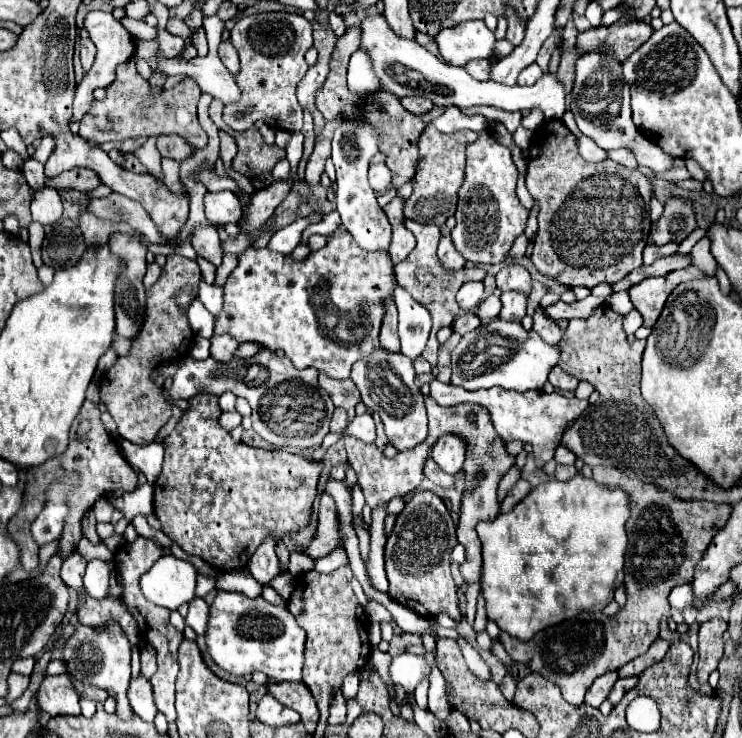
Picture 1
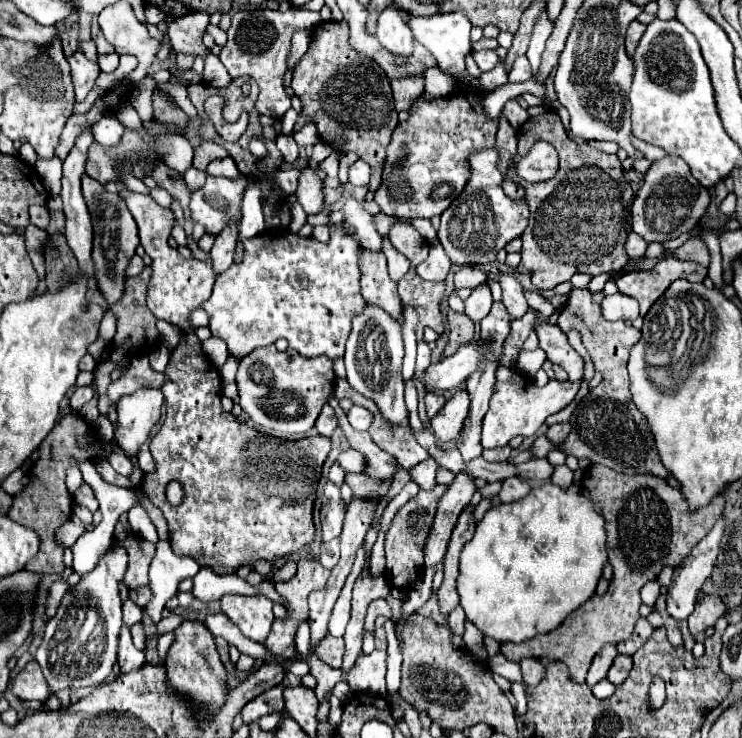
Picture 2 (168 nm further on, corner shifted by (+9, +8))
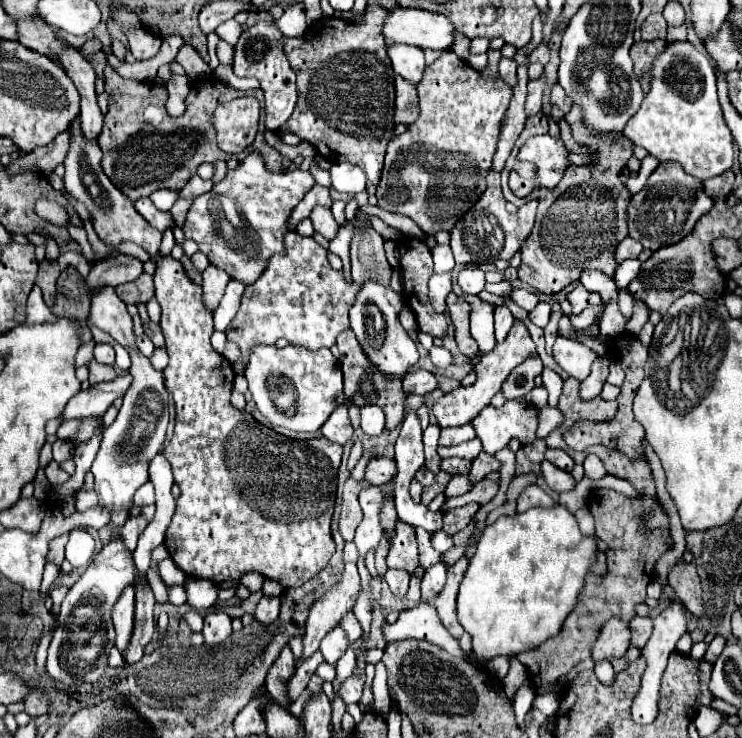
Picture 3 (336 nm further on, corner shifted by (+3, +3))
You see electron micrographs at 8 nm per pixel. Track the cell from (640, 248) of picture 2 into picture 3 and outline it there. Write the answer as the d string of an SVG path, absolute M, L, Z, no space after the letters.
M627 236L623 242L619 242L619 246L615 250L615 258L617 258L617 262L623 262L627 258L637 258L641 252L643 252L641 242L635 242L633 238Z

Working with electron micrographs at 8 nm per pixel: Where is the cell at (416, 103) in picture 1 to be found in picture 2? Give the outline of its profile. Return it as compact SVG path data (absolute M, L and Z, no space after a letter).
M403 77L403 79L393 79L391 89L393 89L393 99L395 99L395 109L405 111L409 109L417 97L423 93L423 77Z

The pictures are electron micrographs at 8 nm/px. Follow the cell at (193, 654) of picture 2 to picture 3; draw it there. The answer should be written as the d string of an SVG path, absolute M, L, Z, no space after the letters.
M207 614L205 626L203 626L203 640L207 646L215 646L223 642L231 634L231 618L227 614Z

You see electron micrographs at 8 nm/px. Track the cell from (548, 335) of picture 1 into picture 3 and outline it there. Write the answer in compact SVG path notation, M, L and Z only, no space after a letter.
M559 336L553 346L553 358L561 370L583 382L589 376L589 368L599 358L599 354L585 344Z

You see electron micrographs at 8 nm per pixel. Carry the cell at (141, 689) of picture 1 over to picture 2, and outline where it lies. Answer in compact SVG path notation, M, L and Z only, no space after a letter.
M121 627L119 633L119 649L117 649L117 661L121 667L121 673L131 673L135 669L141 669L145 665L145 653L139 651L131 641L129 627Z

